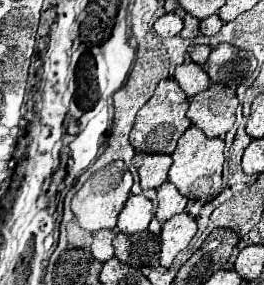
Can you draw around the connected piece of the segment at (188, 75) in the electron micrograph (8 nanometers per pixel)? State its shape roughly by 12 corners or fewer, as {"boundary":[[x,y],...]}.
{"boundary":[[195,62],[177,66],[173,76],[187,98],[207,90],[207,72]]}

